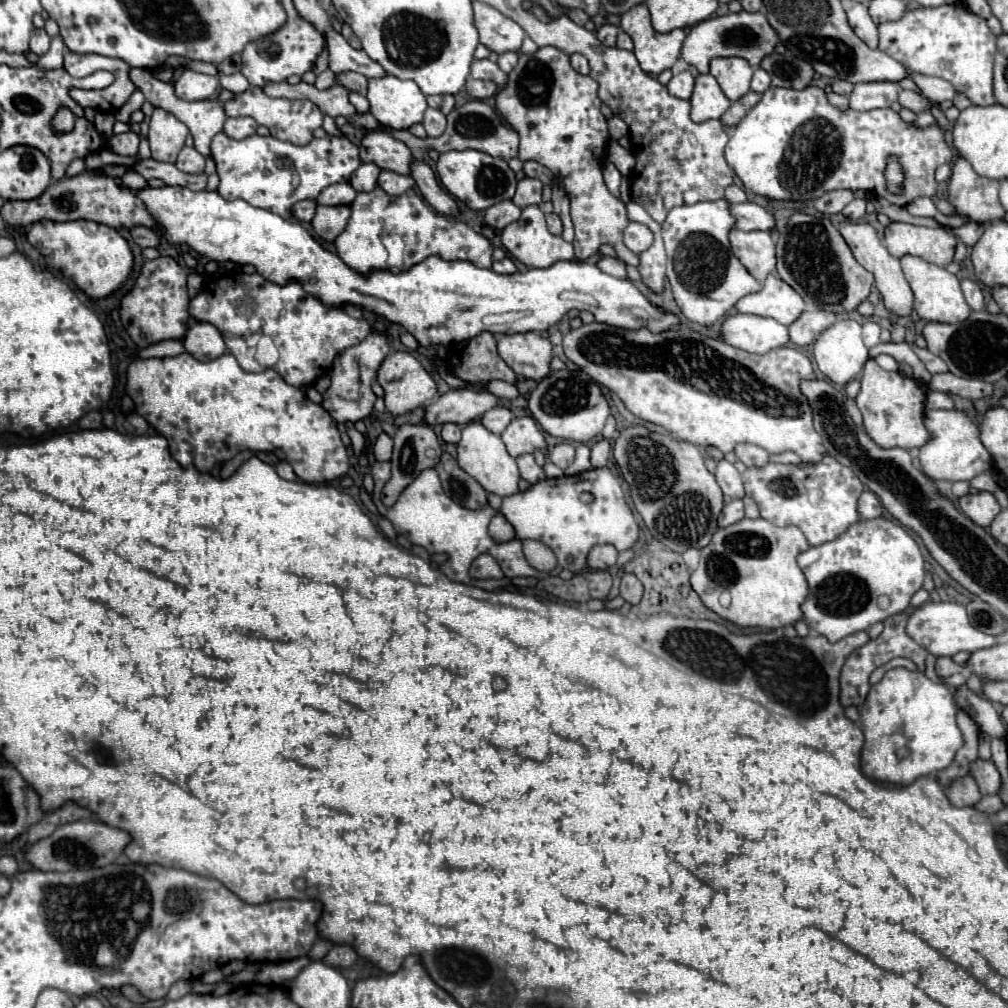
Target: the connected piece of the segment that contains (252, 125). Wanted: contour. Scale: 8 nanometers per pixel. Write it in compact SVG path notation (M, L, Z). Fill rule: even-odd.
M233 117L225 121L223 133L227 133L233 139L245 139L245 137L255 135L257 127L259 127L257 121L253 121L251 117Z

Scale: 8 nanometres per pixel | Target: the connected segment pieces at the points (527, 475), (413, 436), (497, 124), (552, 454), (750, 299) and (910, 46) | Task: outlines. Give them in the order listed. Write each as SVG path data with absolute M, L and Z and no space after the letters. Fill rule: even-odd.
M527 453L527 455L517 457L517 465L519 465L519 473L521 473L521 477L523 477L527 483L535 485L537 481L545 479L545 471L543 471L543 467L537 465L537 461L535 461L533 455Z
M405 423L397 429L393 439L395 439L395 447L393 447L393 457L391 457L391 479L387 481L387 485L383 487L383 493L381 493L381 501L385 507L391 507L397 501L397 497L401 495L401 491L409 483L413 483L421 475L421 471L433 469L441 457L439 439L429 425Z
M477 99L467 101L465 105L453 109L447 115L447 129L445 129L445 133L441 137L419 139L419 137L411 135L407 129L397 131L397 129L391 129L391 127L385 127L385 133L389 133L391 137L403 141L409 149L423 149L423 151L435 149L439 153L445 153L445 151L451 151L451 149L457 149L457 151L475 149L475 151L481 151L481 153L489 153L491 157L513 159L513 157L517 157L517 147L519 147L517 131L513 131L509 125L505 125L493 107L489 107L487 103L477 101Z
M557 443L551 451L549 451L549 461L553 461L557 467L561 469L567 469L569 463L573 461L575 457L575 447L571 443Z
M769 275L761 291L745 295L735 307L739 313L773 317L783 325L791 325L805 311L805 301L783 279Z
M941 5L941 7L921 7L907 11L901 21L891 21L879 25L879 49L889 57L897 59L911 71L933 75L949 81L957 93L963 93L971 99L973 105L993 105L993 55L995 55L997 37L987 27L987 21L971 11L965 5Z

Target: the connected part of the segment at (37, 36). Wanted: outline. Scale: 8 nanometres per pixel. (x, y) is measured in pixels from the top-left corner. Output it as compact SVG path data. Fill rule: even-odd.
M35 29L31 35L31 43L29 43L29 51L33 51L35 55L45 55L49 51L49 35L45 33L45 29Z

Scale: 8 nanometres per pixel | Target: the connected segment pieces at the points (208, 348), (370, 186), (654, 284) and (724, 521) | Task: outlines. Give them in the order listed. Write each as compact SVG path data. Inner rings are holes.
M195 323L187 331L183 345L185 351L193 355L197 361L213 361L227 349L221 333L211 323Z
M361 163L357 171L353 171L351 179L349 179L349 185L355 189L355 191L373 191L375 185L377 185L377 177L379 177L381 169L373 163Z
M649 219L649 229L655 235L655 243L651 249L639 255L639 271L643 275L643 283L649 285L651 290L656 293L662 293L664 290L664 282L666 275L666 262L665 255L663 255L663 239L661 239L661 225L655 223L653 219ZM659 255L659 257L657 257ZM658 261L658 263L656 262ZM661 261L661 263L659 263Z
M733 499L731 503L727 503L721 511L721 517L719 517L719 527L729 527L737 521L741 521L745 515L743 515L743 501L741 499Z

